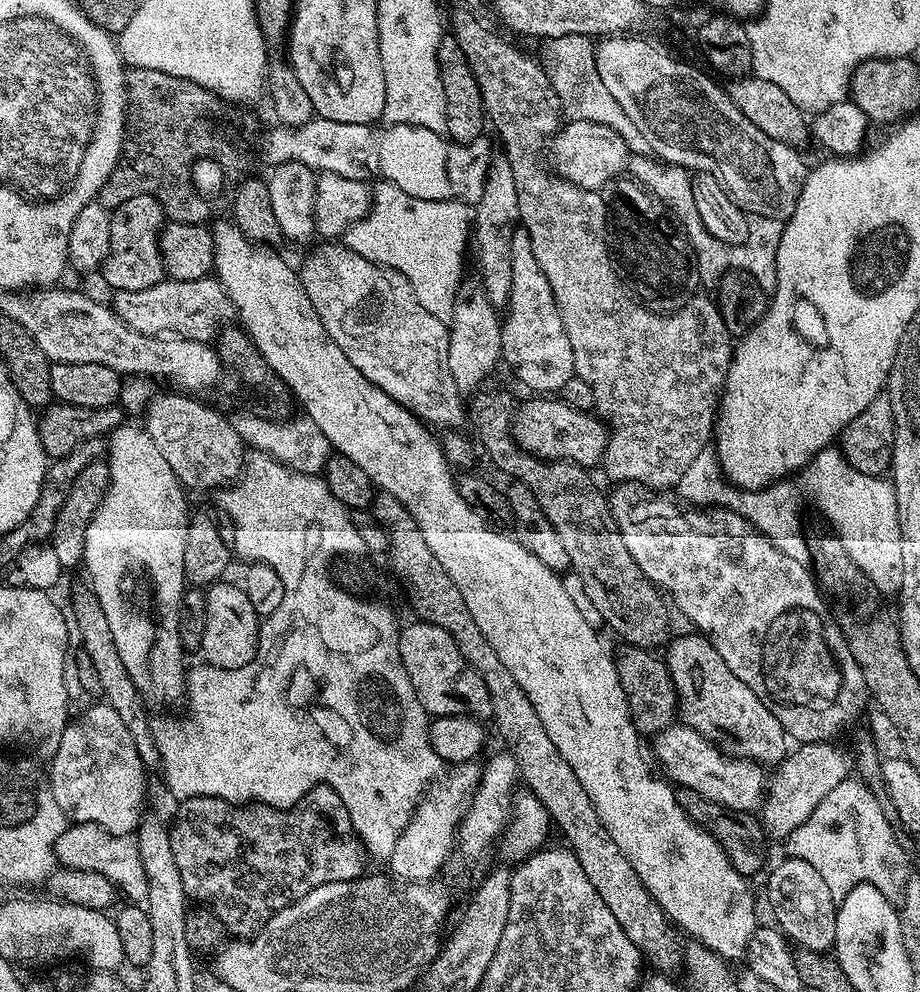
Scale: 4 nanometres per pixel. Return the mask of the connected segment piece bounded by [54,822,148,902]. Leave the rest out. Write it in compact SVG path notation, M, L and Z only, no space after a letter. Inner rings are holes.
M69 823L58 838L54 856L65 869L92 871L104 875L121 893L129 896L129 901L144 902L148 898L148 879L142 870L142 858L138 846L131 835L111 836L97 824ZM124 891L124 892L123 892Z

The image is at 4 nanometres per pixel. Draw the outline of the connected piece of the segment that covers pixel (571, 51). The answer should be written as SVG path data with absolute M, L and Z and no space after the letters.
M566 34L558 39L547 41L544 62L551 85L561 104L561 113L569 121L595 122L598 125L610 126L624 142L631 155L649 156L653 153L650 142L626 115L626 110L618 105L610 90L603 85L598 73L596 47L593 37L580 34Z

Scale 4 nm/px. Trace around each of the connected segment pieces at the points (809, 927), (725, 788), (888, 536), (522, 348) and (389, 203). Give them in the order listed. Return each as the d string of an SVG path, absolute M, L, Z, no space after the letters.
M795 858L784 861L768 876L768 904L772 907L772 916L781 932L788 937L796 948L805 948L811 952L828 954L836 943L837 897L830 894L830 886L822 879L822 874Z
M683 722L662 730L654 737L654 744L655 763L673 785L694 790L694 794L702 794L702 798L710 798L710 802L718 802L718 806L731 812L755 813L763 805L766 775L765 769L756 761L725 754L711 740L698 734L698 730L687 728Z
M829 446L803 469L804 492L832 523L831 531L854 558L854 566L874 582L881 594L895 593L902 578L902 534L898 522L898 502L891 479L862 474L846 462L839 447Z
M523 226L517 228L512 239L512 253L510 254L511 277L510 298L506 311L502 316L500 329L502 330L502 360L516 371L516 376L529 388L532 394L559 393L566 382L574 375L574 350L570 350L570 338L566 338L566 330L562 326L562 318L558 314L558 306L554 302L554 290L550 290L550 282L546 282L546 274L538 266L534 258L534 250L530 246L528 231Z
M381 183L375 189L368 214L350 225L342 242L354 254L401 272L410 286L414 286L418 302L426 306L434 318L451 321L456 291L466 276L464 251L470 248L469 205L460 200L414 198L393 184Z

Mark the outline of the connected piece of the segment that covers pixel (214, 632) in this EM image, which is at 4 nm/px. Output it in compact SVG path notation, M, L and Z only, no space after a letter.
M217 582L206 592L206 630L202 634L200 648L203 659L215 668L241 668L256 657L260 645L260 625L262 618L254 610L250 598L246 598L239 583Z

